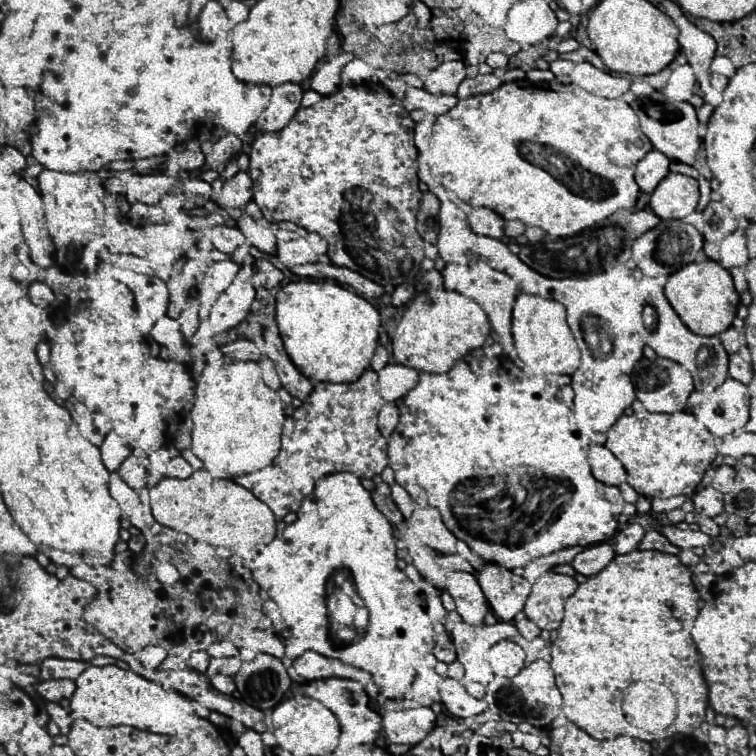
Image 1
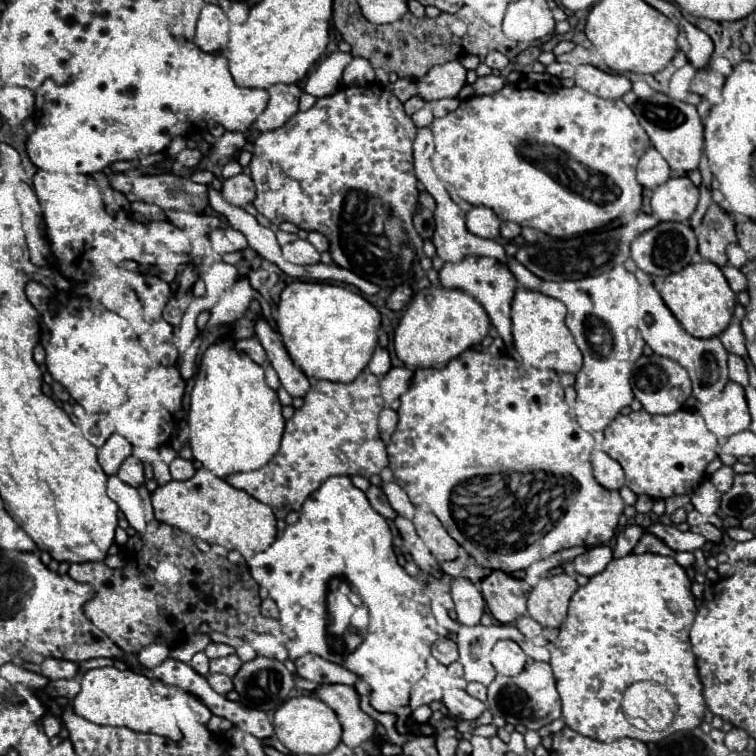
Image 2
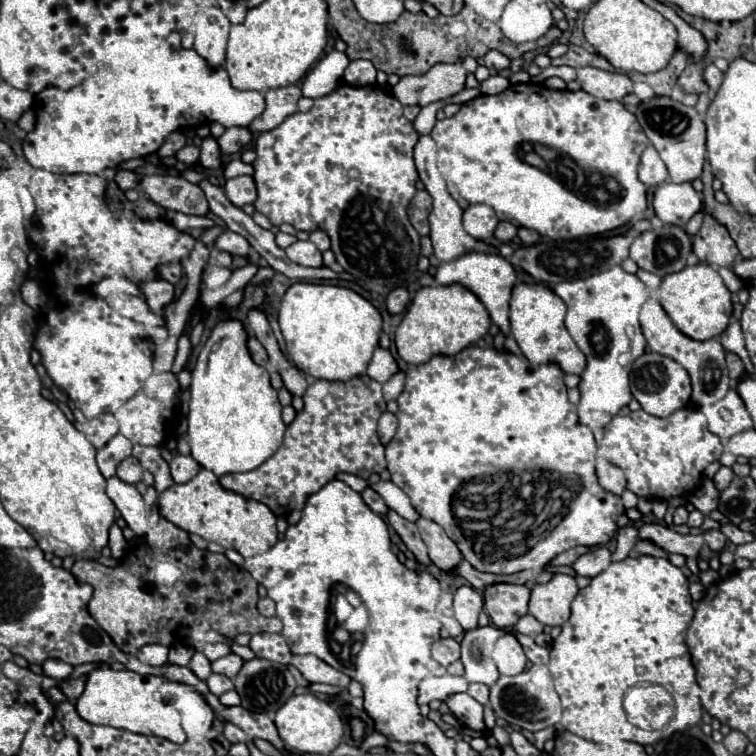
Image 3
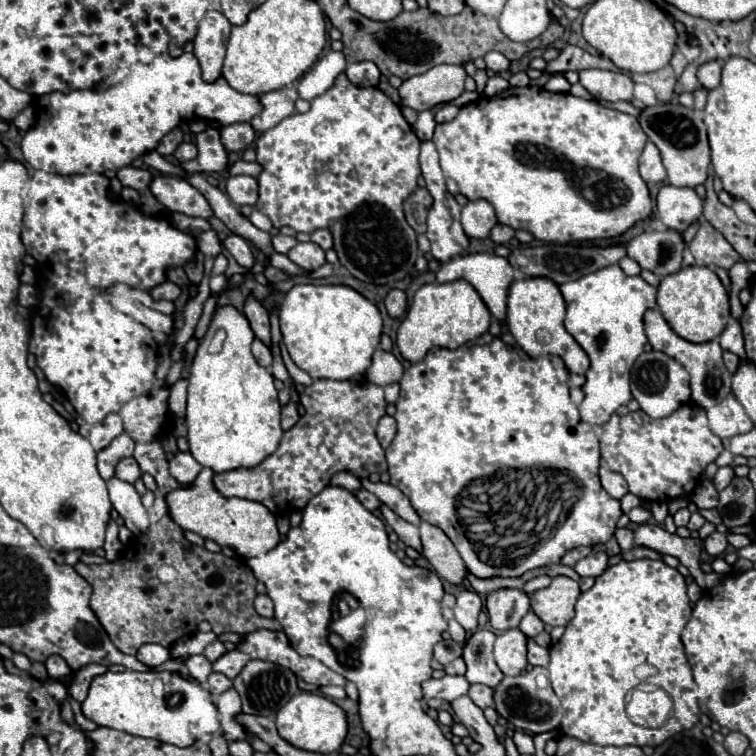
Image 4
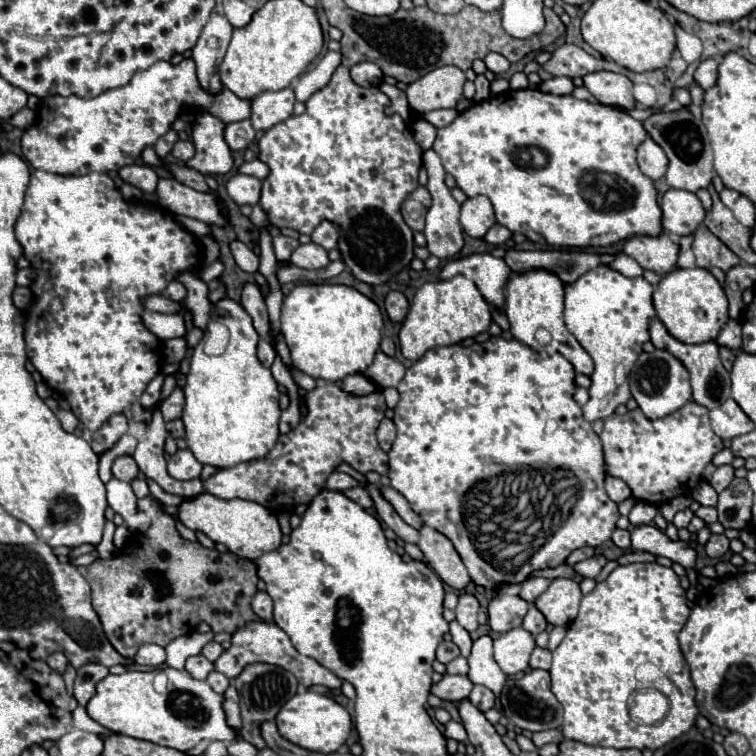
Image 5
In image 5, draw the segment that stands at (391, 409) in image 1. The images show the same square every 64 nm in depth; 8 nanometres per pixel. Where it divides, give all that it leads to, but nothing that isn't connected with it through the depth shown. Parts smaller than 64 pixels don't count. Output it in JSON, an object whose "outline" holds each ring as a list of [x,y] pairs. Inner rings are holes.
{"outline":[[[384,418],[384,420],[380,422],[380,426],[378,426],[376,436],[378,436],[380,448],[382,448],[384,452],[390,452],[392,442],[394,442],[394,438],[396,438],[396,426],[394,426],[394,422],[388,420],[388,418]]]}

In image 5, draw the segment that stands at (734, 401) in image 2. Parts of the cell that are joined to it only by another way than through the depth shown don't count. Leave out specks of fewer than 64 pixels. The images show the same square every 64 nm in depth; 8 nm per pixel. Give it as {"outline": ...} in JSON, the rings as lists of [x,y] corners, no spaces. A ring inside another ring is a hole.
{"outline":[[[730,398],[722,406],[710,410],[710,422],[712,422],[712,430],[722,440],[732,440],[736,436],[742,436],[742,434],[748,434],[754,430],[752,420]]]}

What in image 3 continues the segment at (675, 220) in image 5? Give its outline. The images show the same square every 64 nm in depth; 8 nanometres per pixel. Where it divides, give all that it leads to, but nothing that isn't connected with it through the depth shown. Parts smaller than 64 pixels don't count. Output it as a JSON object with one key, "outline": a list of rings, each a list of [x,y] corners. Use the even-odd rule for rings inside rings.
{"outline":[[[664,182],[654,194],[654,210],[664,224],[676,224],[684,228],[688,220],[702,210],[702,196],[688,182]]]}

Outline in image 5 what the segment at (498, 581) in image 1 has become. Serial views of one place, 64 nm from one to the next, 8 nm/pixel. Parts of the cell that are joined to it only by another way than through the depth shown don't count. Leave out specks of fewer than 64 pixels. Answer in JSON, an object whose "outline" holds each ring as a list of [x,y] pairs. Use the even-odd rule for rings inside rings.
{"outline":[[[498,594],[490,600],[488,606],[488,624],[494,632],[504,634],[512,628],[522,626],[522,618],[526,616],[530,604],[524,602],[520,596],[510,594]]]}

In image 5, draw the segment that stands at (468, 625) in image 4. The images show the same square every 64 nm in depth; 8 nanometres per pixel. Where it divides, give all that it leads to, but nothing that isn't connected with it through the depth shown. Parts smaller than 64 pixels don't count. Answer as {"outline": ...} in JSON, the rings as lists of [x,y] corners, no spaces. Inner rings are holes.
{"outline":[[[464,594],[460,596],[460,602],[456,606],[456,622],[466,628],[468,632],[474,632],[478,628],[478,622],[476,622],[476,616],[478,616],[478,610],[480,610],[480,604],[474,596],[470,594]]]}

